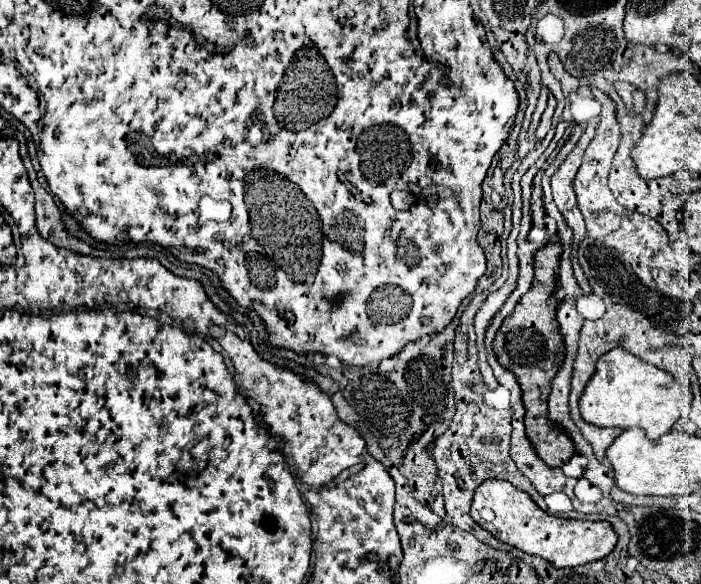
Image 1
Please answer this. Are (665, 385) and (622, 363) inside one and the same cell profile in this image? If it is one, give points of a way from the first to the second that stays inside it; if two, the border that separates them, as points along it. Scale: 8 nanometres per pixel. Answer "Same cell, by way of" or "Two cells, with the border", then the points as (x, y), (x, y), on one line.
Same cell, by way of (665, 384)

